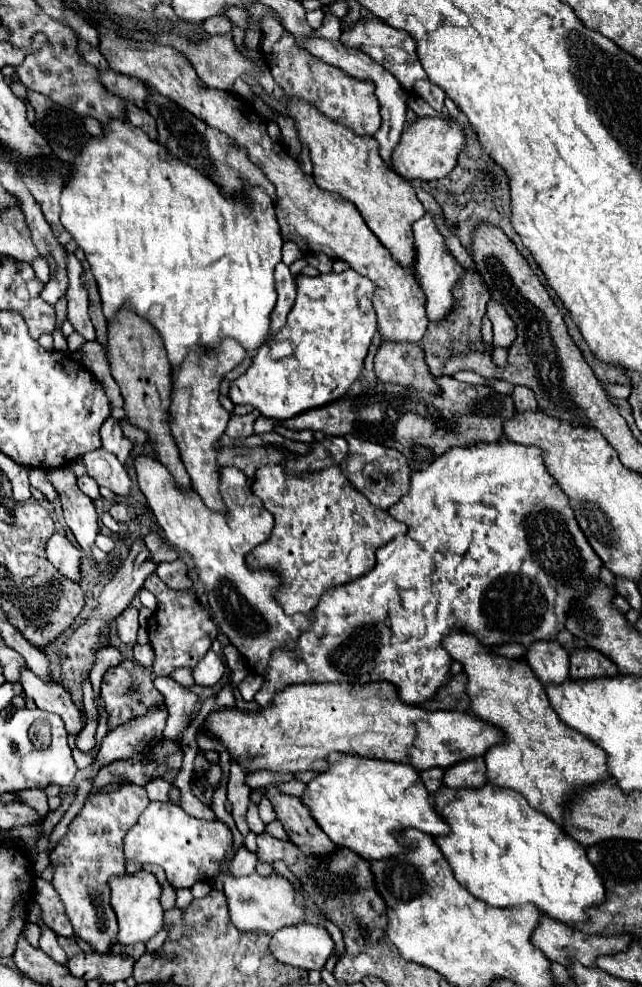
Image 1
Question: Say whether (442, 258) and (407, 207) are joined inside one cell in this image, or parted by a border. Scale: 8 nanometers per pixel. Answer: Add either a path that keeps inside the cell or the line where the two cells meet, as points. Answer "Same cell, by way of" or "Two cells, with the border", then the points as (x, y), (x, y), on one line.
Two cells, with the border (413, 272), (416, 262), (416, 248), (412, 227), (413, 224), (417, 222), (417, 220), (423, 218), (423, 216), (425, 216), (426, 213)

